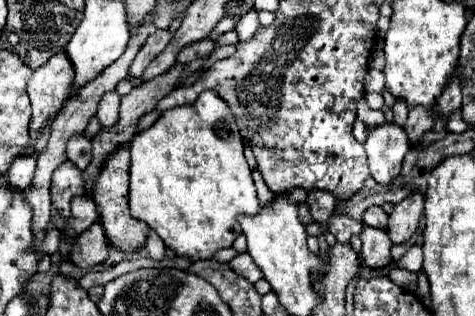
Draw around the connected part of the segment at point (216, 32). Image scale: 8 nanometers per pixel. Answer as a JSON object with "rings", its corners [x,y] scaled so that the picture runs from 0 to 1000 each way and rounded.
{"rings":[[[474,51],[474,57],[467,57],[461,66],[438,120],[453,133],[465,108],[491,95],[499,70],[503,70],[503,51],[486,51],[486,57],[482,57],[482,51]]]}

